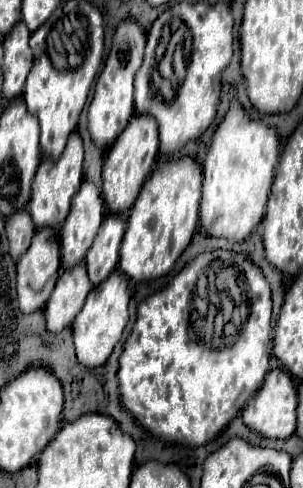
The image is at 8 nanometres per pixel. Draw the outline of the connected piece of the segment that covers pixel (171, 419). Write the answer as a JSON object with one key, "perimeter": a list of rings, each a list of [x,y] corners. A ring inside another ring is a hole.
{"perimeter":[[[209,251],[209,253],[199,253],[191,263],[187,263],[171,281],[167,287],[161,291],[149,295],[137,309],[137,321],[135,327],[125,341],[123,353],[119,357],[119,391],[121,391],[121,401],[127,407],[127,411],[153,435],[161,437],[165,443],[187,445],[187,447],[197,447],[213,439],[221,429],[229,425],[229,421],[247,405],[247,401],[255,395],[255,391],[263,385],[263,379],[269,371],[269,349],[271,349],[271,289],[269,281],[265,279],[263,271],[245,255],[241,253],[227,253],[221,257],[221,253],[227,251]],[[225,259],[227,265],[233,265],[237,261],[237,273],[243,275],[243,285],[241,289],[247,291],[249,297],[249,317],[241,327],[239,339],[225,347],[217,349],[211,347],[209,343],[201,341],[195,329],[191,327],[191,295],[197,287],[199,277],[209,269],[215,261]]]}

